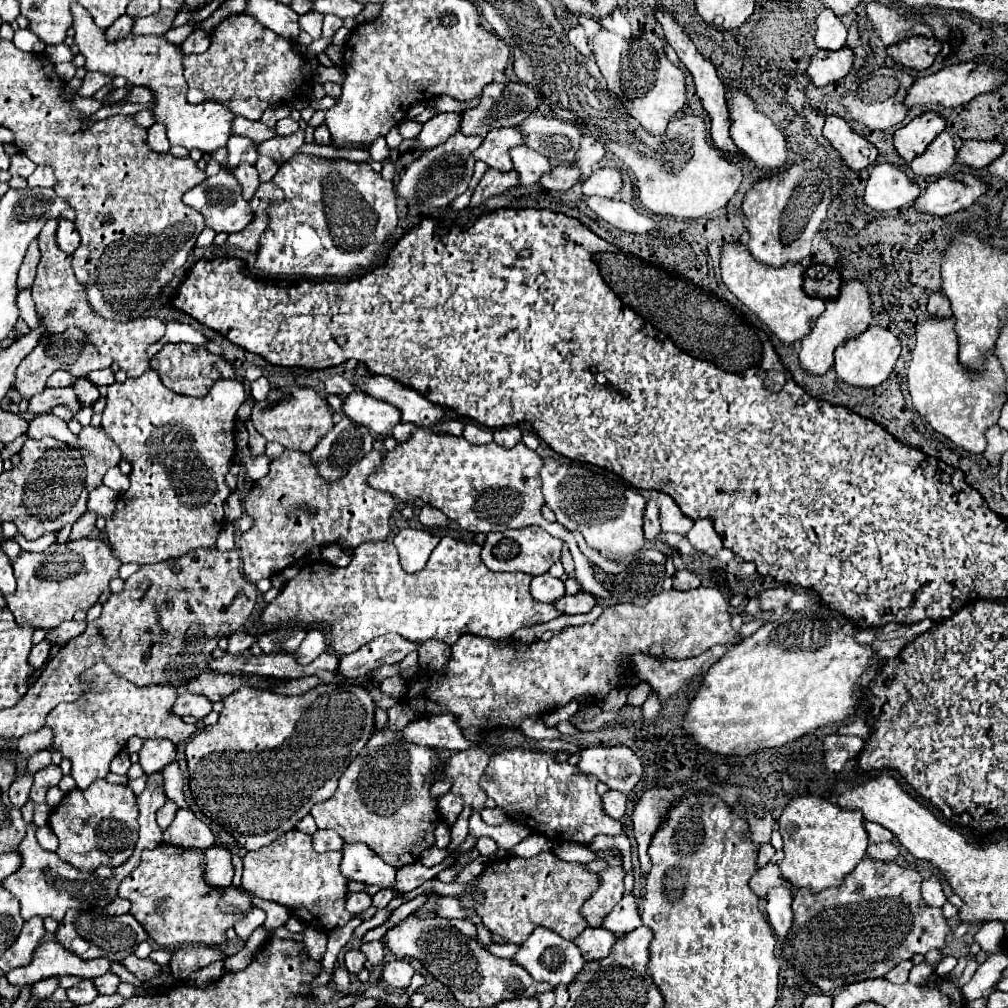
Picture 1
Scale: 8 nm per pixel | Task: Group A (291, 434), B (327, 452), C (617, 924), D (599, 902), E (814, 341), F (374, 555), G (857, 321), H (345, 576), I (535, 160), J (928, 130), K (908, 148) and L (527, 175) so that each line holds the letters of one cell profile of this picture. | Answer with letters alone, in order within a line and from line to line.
A
B
C
D
E G
F H
I L
J K

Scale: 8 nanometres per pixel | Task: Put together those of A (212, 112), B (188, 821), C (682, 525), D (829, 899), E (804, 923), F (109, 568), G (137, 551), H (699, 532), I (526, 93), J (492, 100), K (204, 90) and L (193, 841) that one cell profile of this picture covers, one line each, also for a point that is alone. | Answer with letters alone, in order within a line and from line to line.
A
B L
C
D E
F
G
H
I J
K

